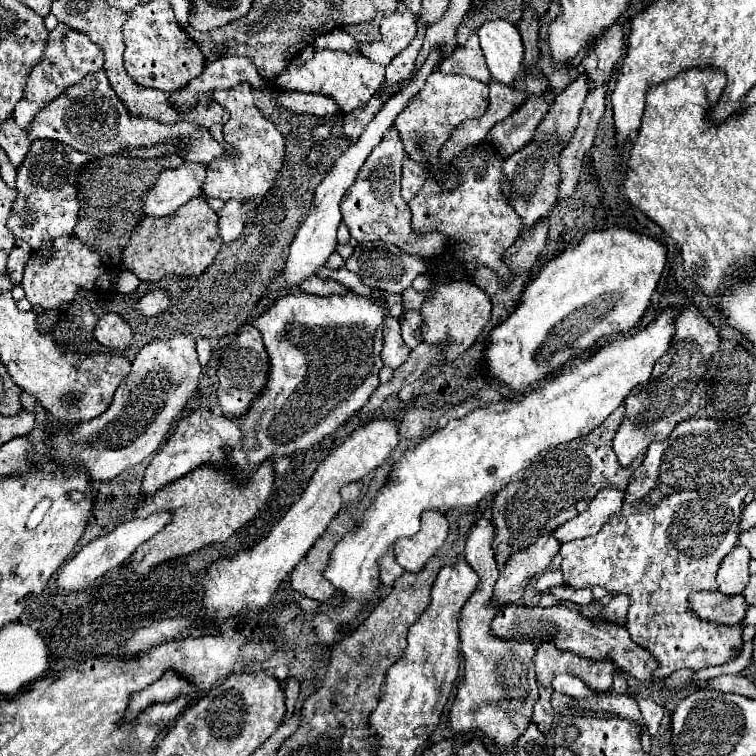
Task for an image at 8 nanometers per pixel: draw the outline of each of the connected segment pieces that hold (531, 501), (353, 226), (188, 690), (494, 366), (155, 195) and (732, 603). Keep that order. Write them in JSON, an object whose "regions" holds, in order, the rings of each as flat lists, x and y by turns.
{"regions":[[[625,407,613,411,613,415,609,415,609,419,605,419,601,427,595,427,585,439,573,439,573,443,557,447,557,451,545,455,545,459,533,463,533,467,529,467,529,471,525,471,525,475,517,483,509,483,509,487,501,489,493,497,493,551,499,565,505,565,513,551,521,551,521,547,529,547,529,543,535,543,541,535,545,535,545,531,553,531,583,513,599,489,627,489,633,467,637,467,637,463,641,463,645,455,639,455,631,467,621,467,617,463,611,439,615,435,615,429,623,421,623,411]],[[391,127,385,135,379,147,373,149,369,159,365,161,365,167,361,169,361,175,357,175,357,181,349,187,349,191,343,195,343,223,349,227,349,233,353,239,359,243,363,241,383,241,383,243,393,243,401,251,409,255,419,255,419,257,435,257,445,251,445,241,447,237,433,237,433,233,417,235,411,227,411,209,409,205,401,199,399,189,401,189,401,165,405,159,405,147,399,137,399,131]],[[167,671,159,681,155,681,153,685,145,687,143,691,139,691,131,697,125,717,133,719,133,717,137,717,137,713,141,713,143,709,147,709,153,703,173,701,179,695,193,695,193,693,195,693,193,685,185,685,179,675,173,675,171,671]],[[605,229,589,233,579,245,563,251,559,257,545,263,539,273,527,283,521,303,509,319,491,331,489,347,483,351,483,363,489,365,491,377,509,385,513,391,527,391,543,383,565,361,593,347,601,337,627,333,643,317,651,295,661,279,667,261,667,247,641,233,629,229]],[[183,163,159,175,153,189,147,191,141,211,149,217,163,217,177,211,187,201,201,195,201,179,205,179,203,163]],[[701,591,689,595,689,609,703,621,741,625,747,603,743,595,721,595,719,591]]]}

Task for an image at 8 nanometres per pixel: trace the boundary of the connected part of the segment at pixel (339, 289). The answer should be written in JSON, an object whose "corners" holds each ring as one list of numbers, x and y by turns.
{"corners":[[313,277,313,279,305,279,305,283,301,283,301,291,313,293,313,295,333,295,333,293,345,293,347,289,333,279]]}

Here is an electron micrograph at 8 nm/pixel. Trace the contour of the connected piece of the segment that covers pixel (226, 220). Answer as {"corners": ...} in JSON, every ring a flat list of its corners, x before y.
{"corners":[[227,201,223,205,223,209,217,213,219,215,219,235,221,235,221,241,223,243,231,243,235,241,243,227,245,227,245,217,243,213,247,211,247,205,243,201]]}

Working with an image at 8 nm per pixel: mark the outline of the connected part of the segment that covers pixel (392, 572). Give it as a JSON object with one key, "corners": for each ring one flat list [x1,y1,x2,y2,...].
{"corners":[[389,549,379,561,377,561,377,565,379,565,379,579,381,579,381,583,383,585,391,585,401,573,403,573,403,569,395,563,395,557,393,557,393,549]]}

